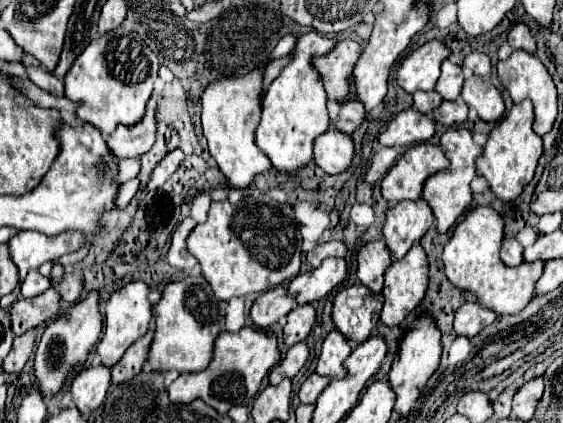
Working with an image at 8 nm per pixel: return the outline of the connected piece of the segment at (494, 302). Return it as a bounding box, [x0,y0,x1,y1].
[443,207,545,315]

